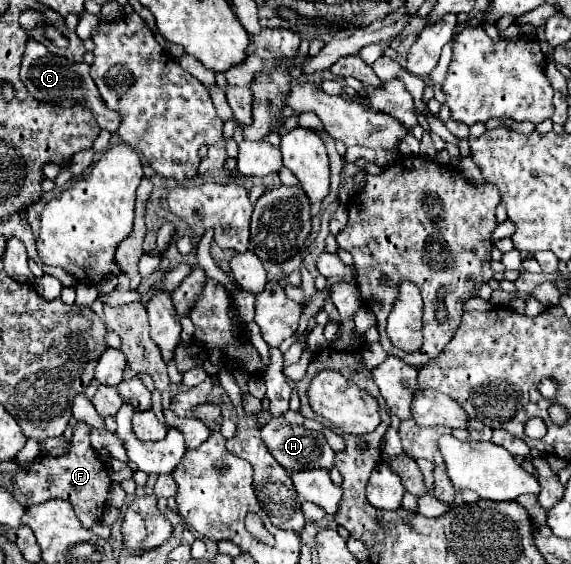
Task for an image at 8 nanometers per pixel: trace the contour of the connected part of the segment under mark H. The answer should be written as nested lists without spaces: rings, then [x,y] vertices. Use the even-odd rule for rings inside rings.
[[[273,418],[269,424],[265,424],[261,428],[261,438],[263,438],[267,450],[271,452],[271,456],[287,472],[299,472],[303,468],[325,468],[325,470],[333,468],[333,456],[335,456],[335,452],[331,450],[331,446],[327,444],[327,440],[325,440],[325,436],[321,432],[307,430],[305,426],[289,424],[289,422],[281,420],[281,418]]]

